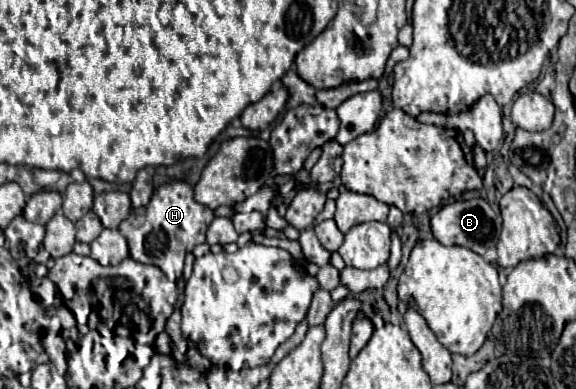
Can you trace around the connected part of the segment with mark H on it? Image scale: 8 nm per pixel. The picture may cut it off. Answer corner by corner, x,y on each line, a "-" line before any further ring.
185,182
161,184
147,206
133,210
129,218
119,224
119,232
127,238
129,256
141,264
153,264
175,282
183,276
183,260
197,246
205,242
207,226
215,220
215,212
193,198
193,186

